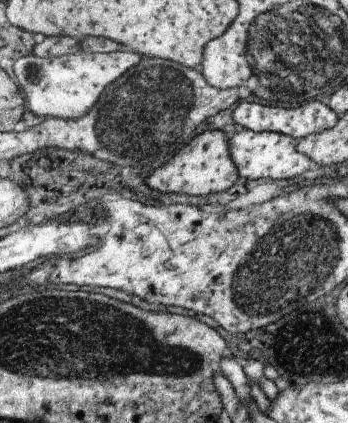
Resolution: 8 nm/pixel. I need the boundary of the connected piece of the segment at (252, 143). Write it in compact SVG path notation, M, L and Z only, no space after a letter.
M242 130L228 139L228 154L243 179L287 180L313 167L313 161L296 150L296 140L277 132Z

